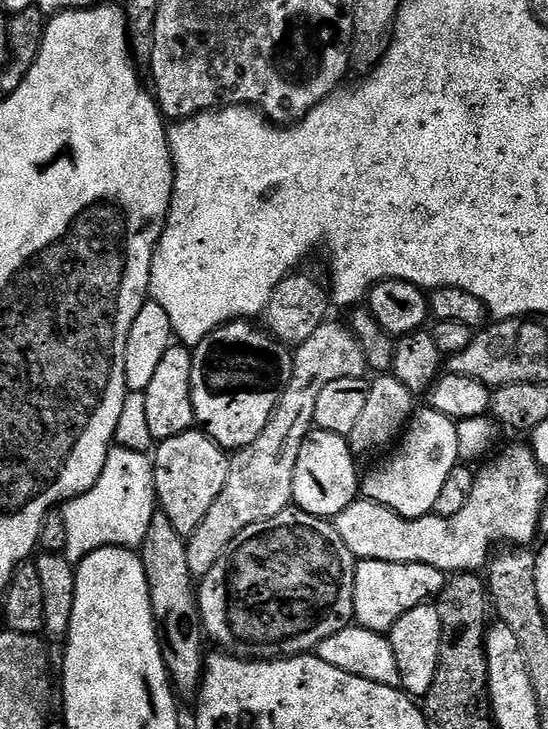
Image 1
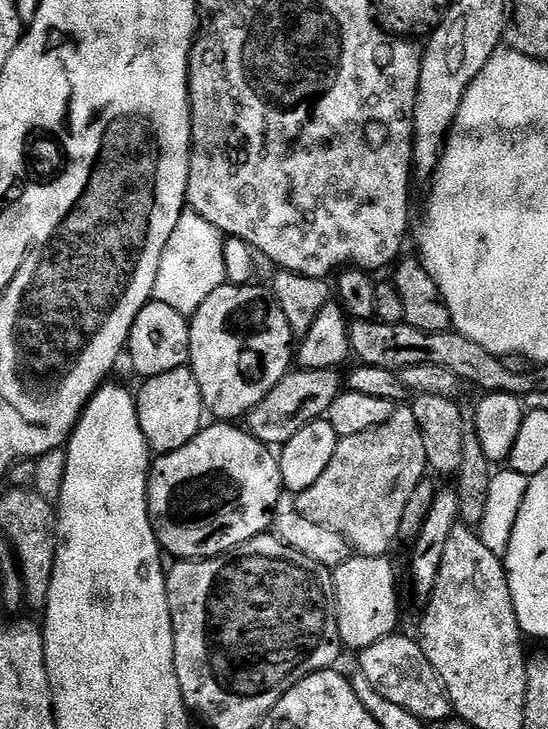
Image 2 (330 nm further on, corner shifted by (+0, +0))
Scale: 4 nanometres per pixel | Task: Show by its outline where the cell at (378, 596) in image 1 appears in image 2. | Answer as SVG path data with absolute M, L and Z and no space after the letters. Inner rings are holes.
M349 555L336 568L331 569L332 597L336 603L336 621L341 645L345 649L353 648L356 654L365 648L374 646L374 642L382 642L382 638L393 635L400 624L400 592L396 589L396 568L388 556Z

